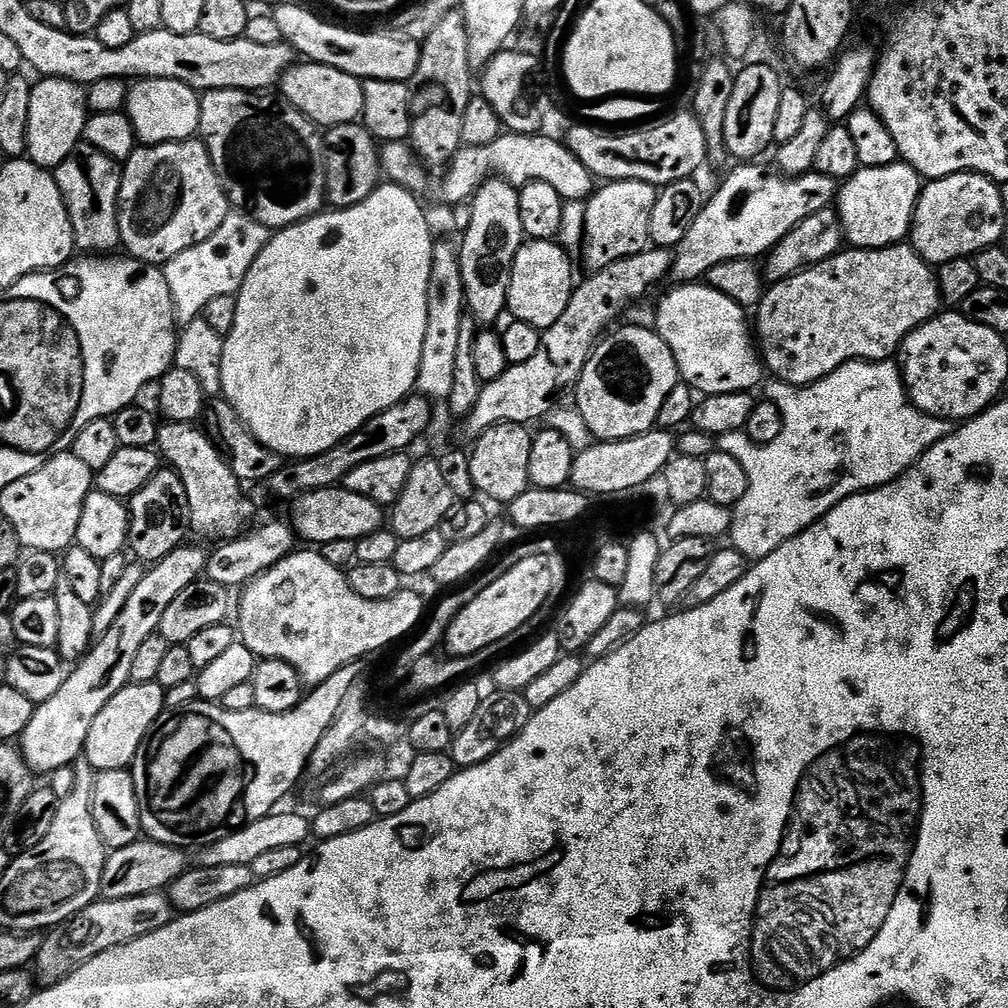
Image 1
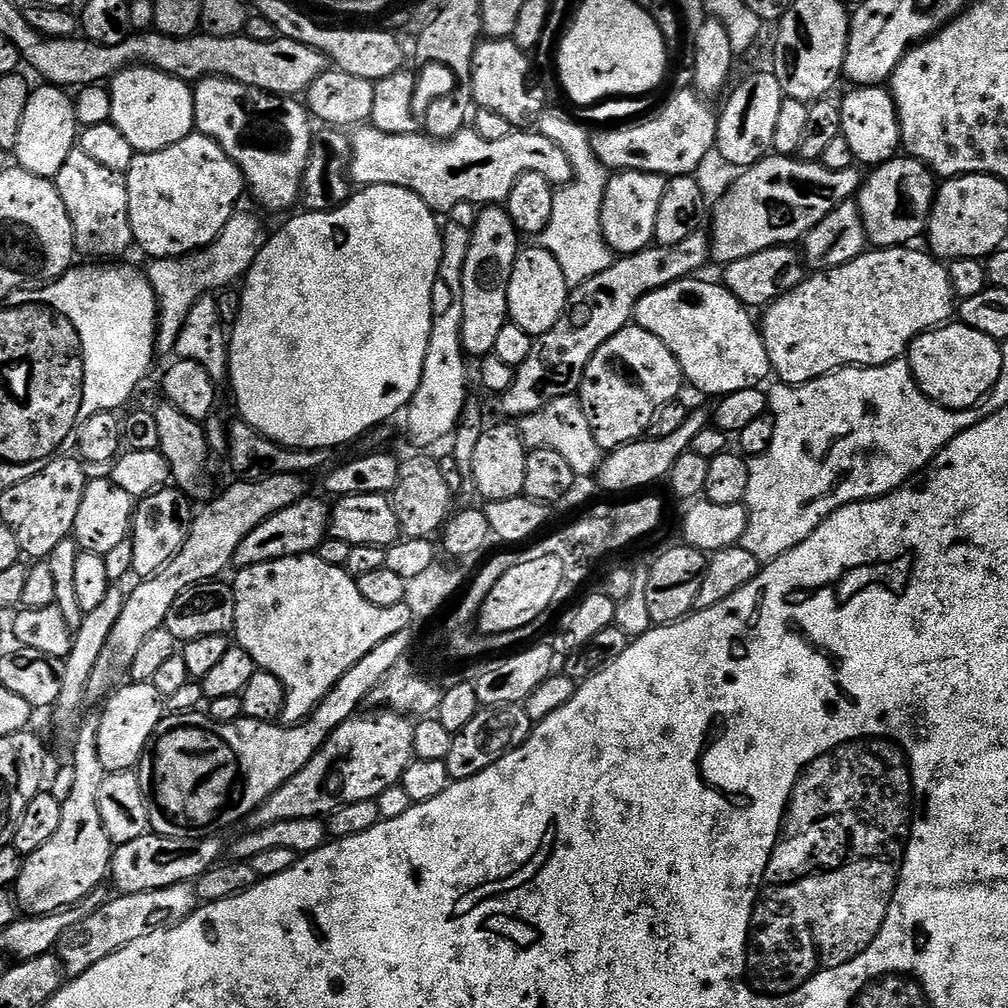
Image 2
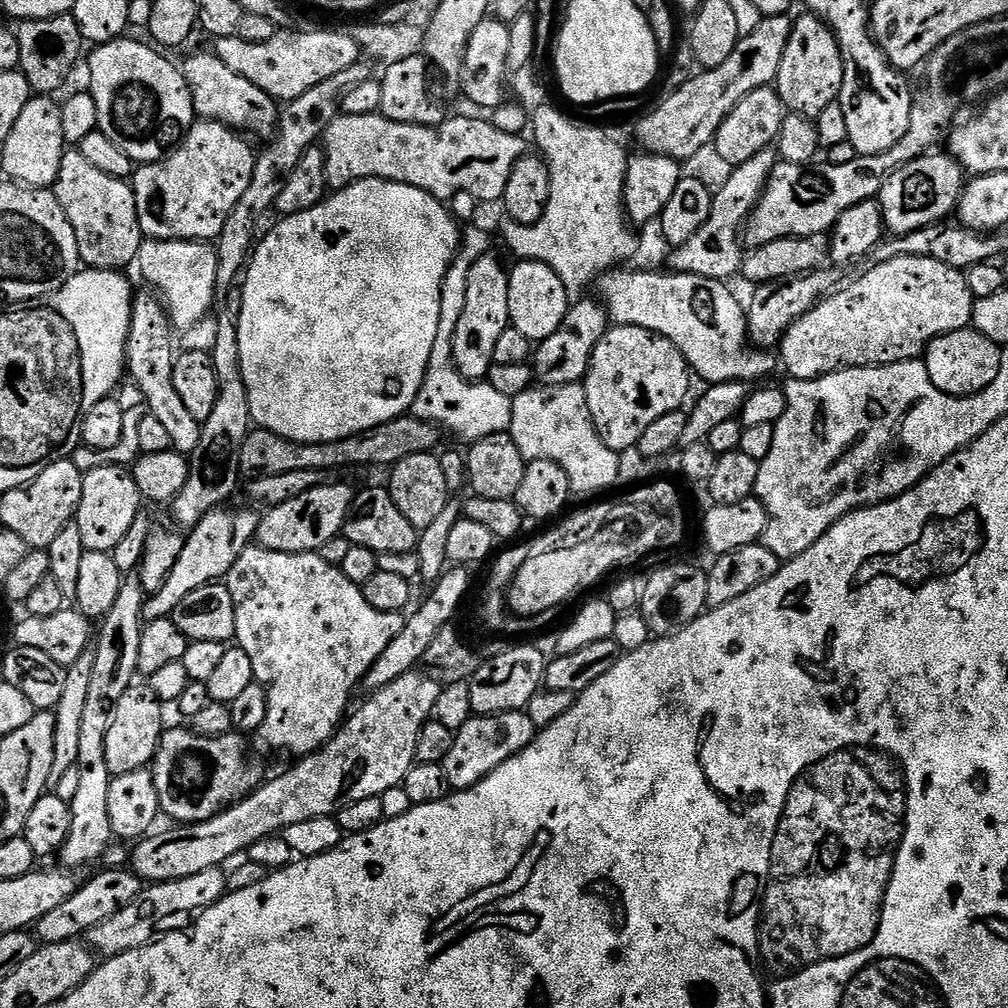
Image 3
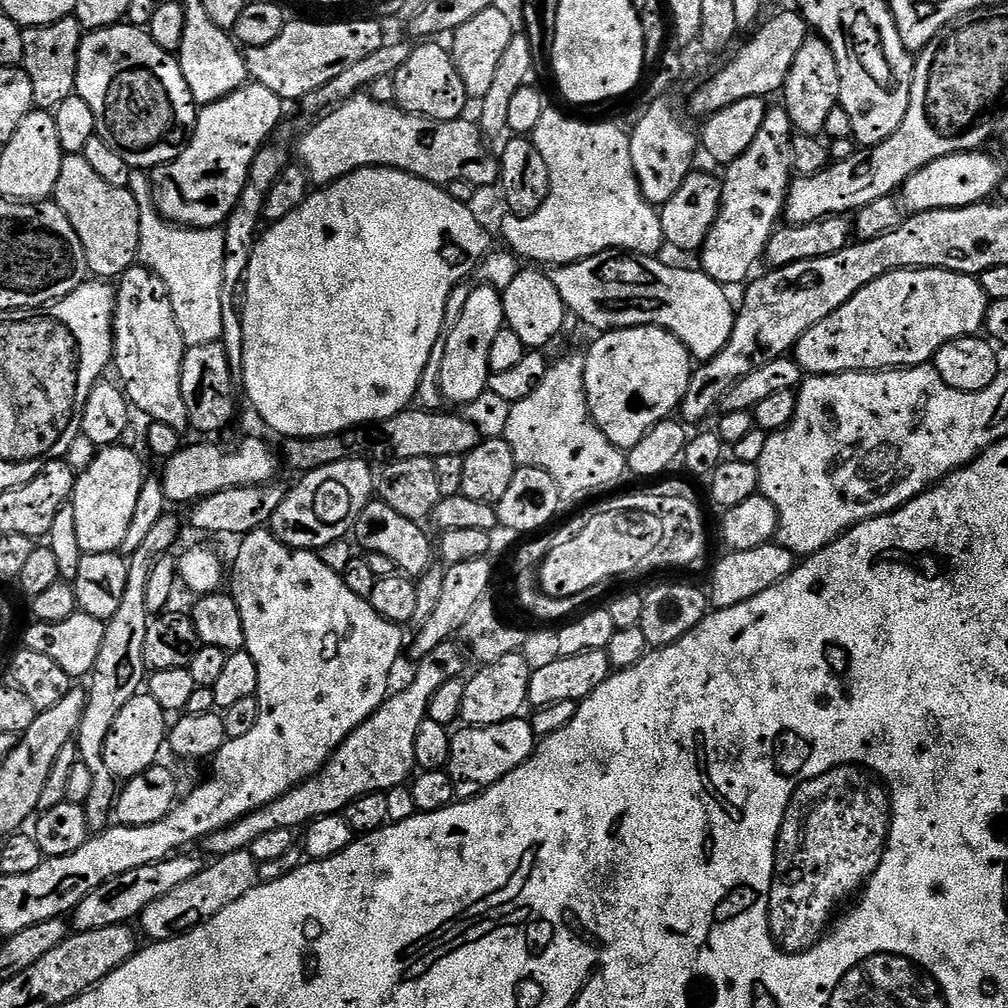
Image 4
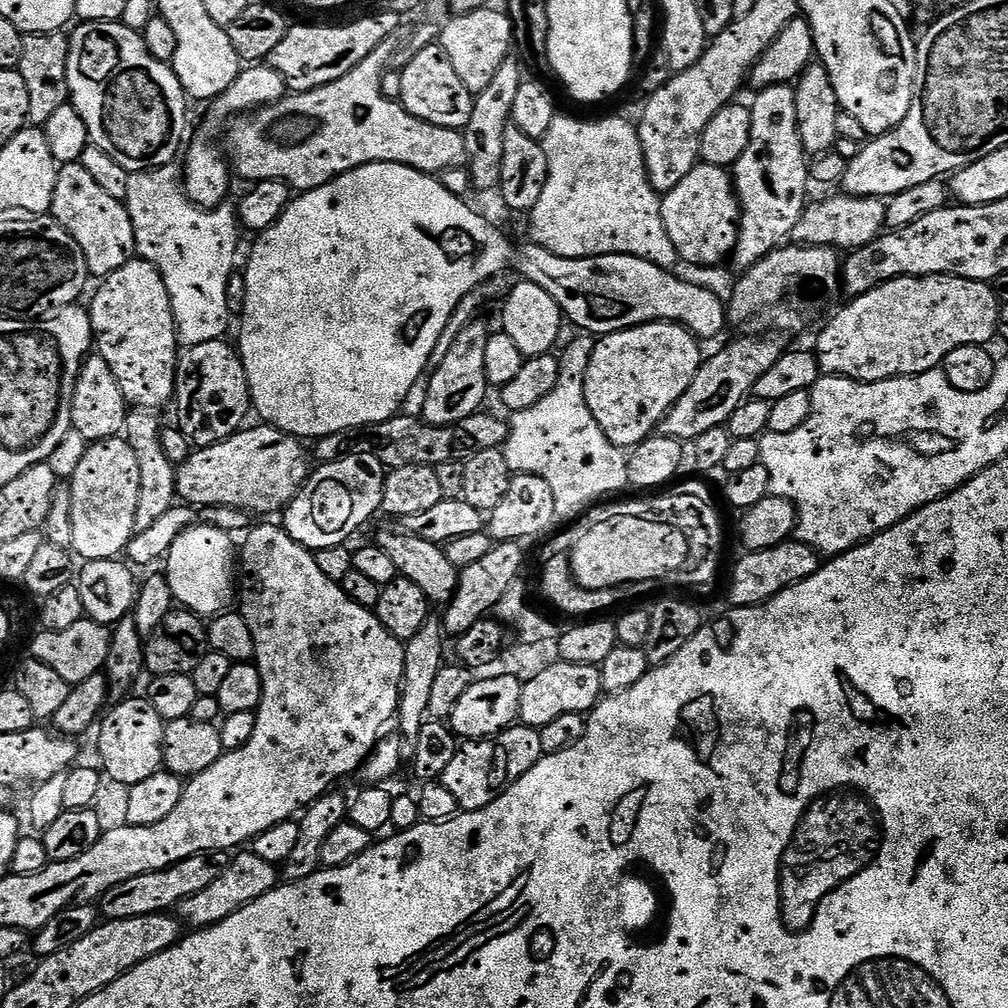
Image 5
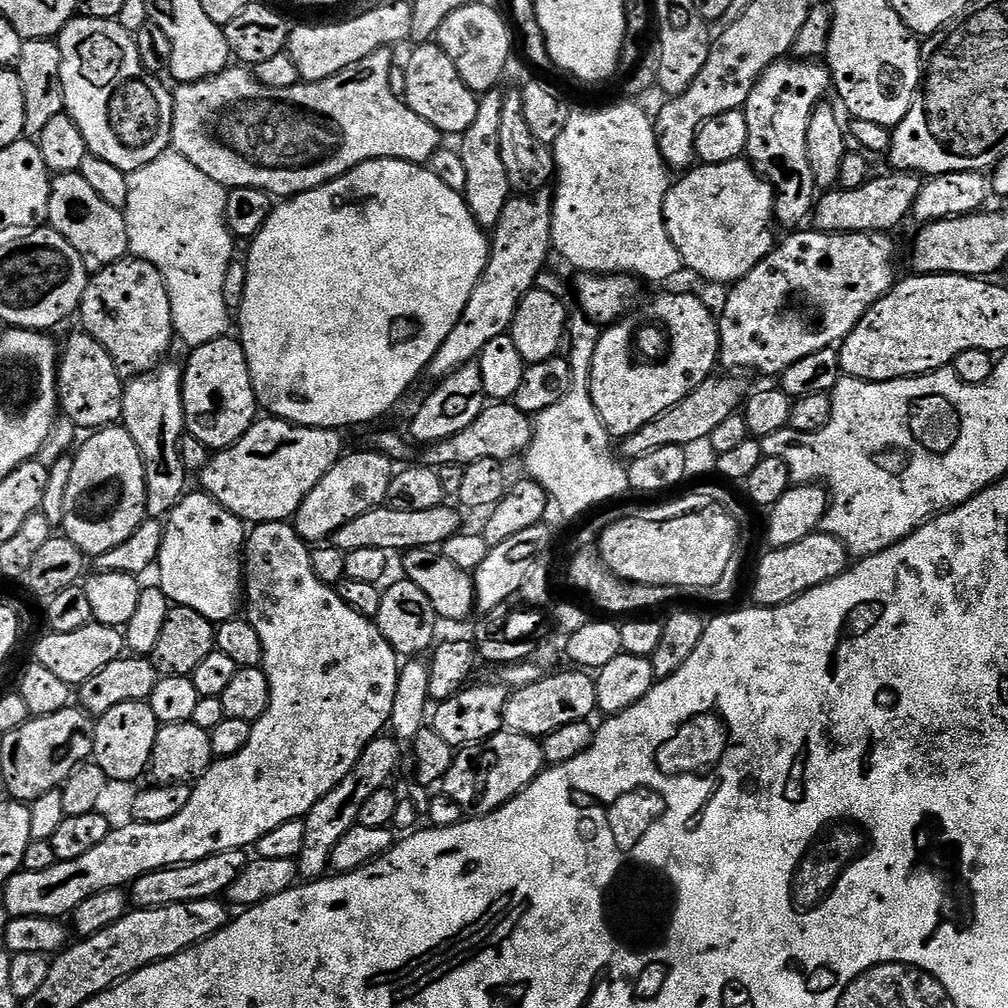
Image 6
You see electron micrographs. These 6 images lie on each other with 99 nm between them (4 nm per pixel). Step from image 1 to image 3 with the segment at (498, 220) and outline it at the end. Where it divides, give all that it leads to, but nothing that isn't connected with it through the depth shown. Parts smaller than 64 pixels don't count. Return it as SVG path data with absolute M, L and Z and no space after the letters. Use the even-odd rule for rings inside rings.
M496 254L478 258L470 270L470 282L466 282L466 307L462 318L458 318L458 327L454 329L454 354L452 361L456 369L466 380L480 382L487 377L492 368L494 350L498 346L498 337L502 330L510 326L510 286L507 267L500 265Z

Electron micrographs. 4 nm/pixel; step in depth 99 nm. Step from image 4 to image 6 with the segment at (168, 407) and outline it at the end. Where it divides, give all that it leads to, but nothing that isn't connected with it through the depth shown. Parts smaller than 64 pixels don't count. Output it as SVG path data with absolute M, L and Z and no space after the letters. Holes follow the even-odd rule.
M125 258L106 266L89 279L86 290L82 294L82 302L78 309L78 320L81 320L83 331L94 337L110 354L121 377L135 378L156 371L165 363L168 351L174 345L172 330L172 311L170 310L170 294L162 274L150 262L135 258Z

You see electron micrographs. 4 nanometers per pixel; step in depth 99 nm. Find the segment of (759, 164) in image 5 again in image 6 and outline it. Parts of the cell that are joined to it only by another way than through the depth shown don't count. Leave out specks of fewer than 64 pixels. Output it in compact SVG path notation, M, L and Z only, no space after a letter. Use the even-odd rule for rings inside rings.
M795 58L785 59L770 65L760 76L760 81L750 90L750 98L742 109L746 118L748 131L747 159L759 176L764 177L772 185L776 194L775 219L795 229L804 219L811 217L818 199L818 189L814 174L810 174L810 158L806 158L806 126L810 126L810 118L816 105L825 99L824 96L832 88L832 73L820 62L805 62Z

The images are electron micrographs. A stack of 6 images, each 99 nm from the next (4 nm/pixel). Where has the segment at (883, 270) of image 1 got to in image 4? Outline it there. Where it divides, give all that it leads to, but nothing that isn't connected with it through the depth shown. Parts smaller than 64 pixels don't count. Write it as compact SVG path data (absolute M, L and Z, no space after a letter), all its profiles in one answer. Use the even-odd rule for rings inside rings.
M903 268L870 282L830 318L810 326L796 344L794 358L813 376L918 368L935 361L946 342L977 335L989 303L975 276L941 268Z

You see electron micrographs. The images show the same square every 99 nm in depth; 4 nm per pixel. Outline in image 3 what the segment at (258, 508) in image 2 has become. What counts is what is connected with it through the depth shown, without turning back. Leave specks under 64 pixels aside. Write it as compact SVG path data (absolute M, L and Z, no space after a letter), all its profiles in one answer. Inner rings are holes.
M221 506L210 510L210 514L206 514L206 518L202 518L202 522L187 533L182 554L178 554L178 562L174 562L174 570L170 570L170 578L166 578L162 590L151 593L144 601L145 621L171 617L178 602L182 602L190 590L223 581L234 562L238 562L240 555L255 541L260 516L248 506L240 509L232 507Z

